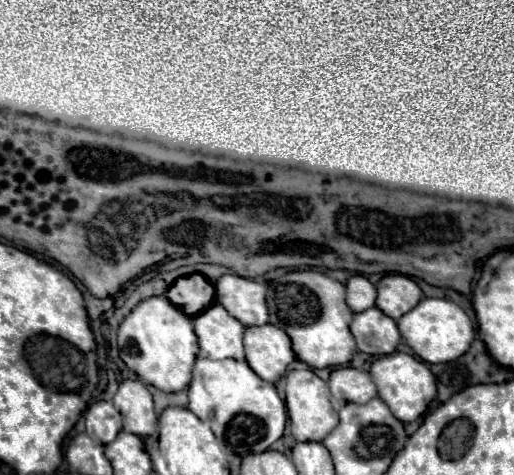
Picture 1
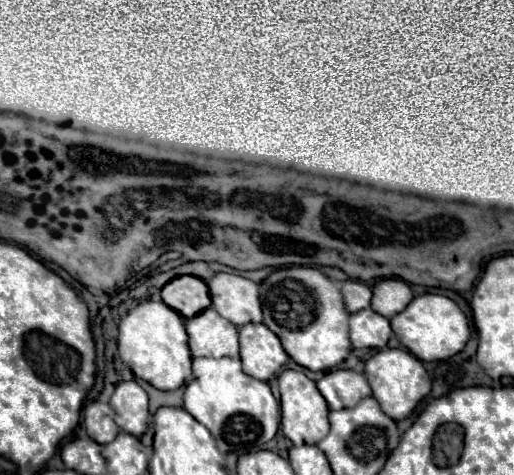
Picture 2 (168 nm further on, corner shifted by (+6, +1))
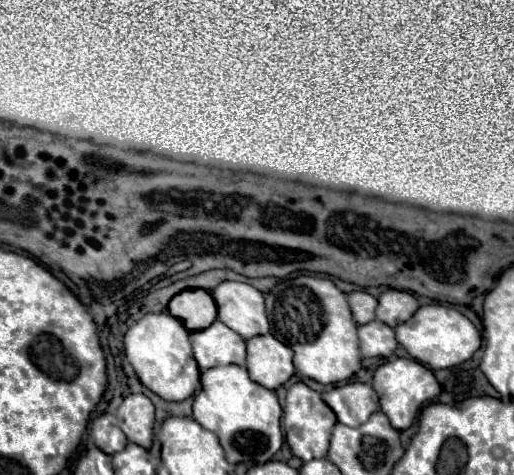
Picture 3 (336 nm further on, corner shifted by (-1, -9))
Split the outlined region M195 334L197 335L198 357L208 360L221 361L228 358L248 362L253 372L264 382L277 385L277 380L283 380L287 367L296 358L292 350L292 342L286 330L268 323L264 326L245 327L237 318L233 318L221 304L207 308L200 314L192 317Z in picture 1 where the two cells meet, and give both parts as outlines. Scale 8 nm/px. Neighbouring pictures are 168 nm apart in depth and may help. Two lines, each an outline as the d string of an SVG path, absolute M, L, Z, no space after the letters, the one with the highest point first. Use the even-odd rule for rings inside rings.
M221 304L207 308L192 317L197 335L198 357L221 361L228 358L246 361L244 353L244 332L246 327L233 318Z
M268 323L248 326L244 332L244 353L253 372L264 382L277 385L296 358L286 330Z

